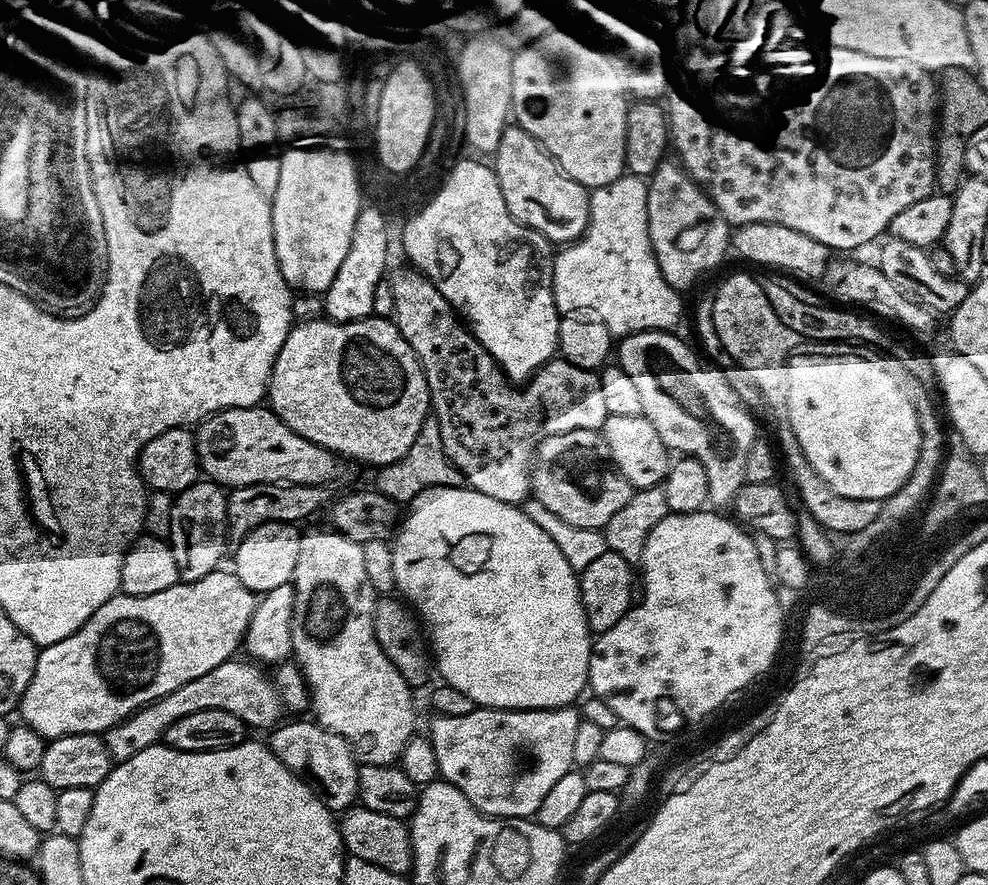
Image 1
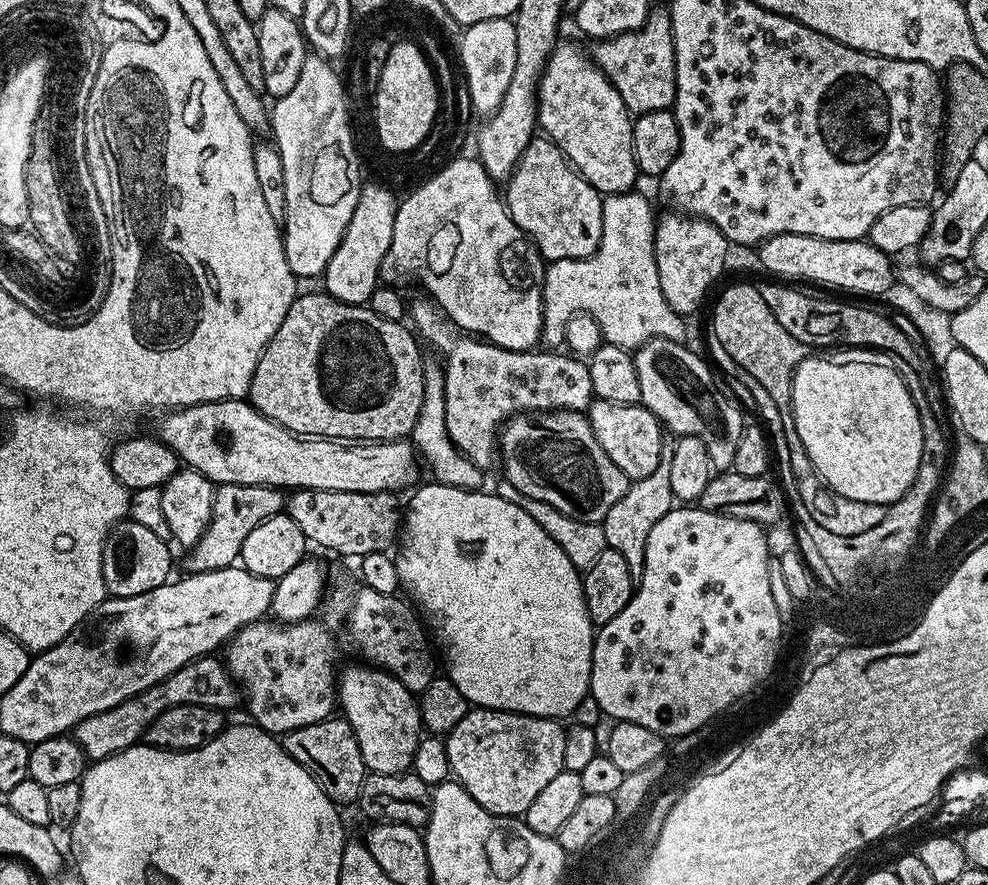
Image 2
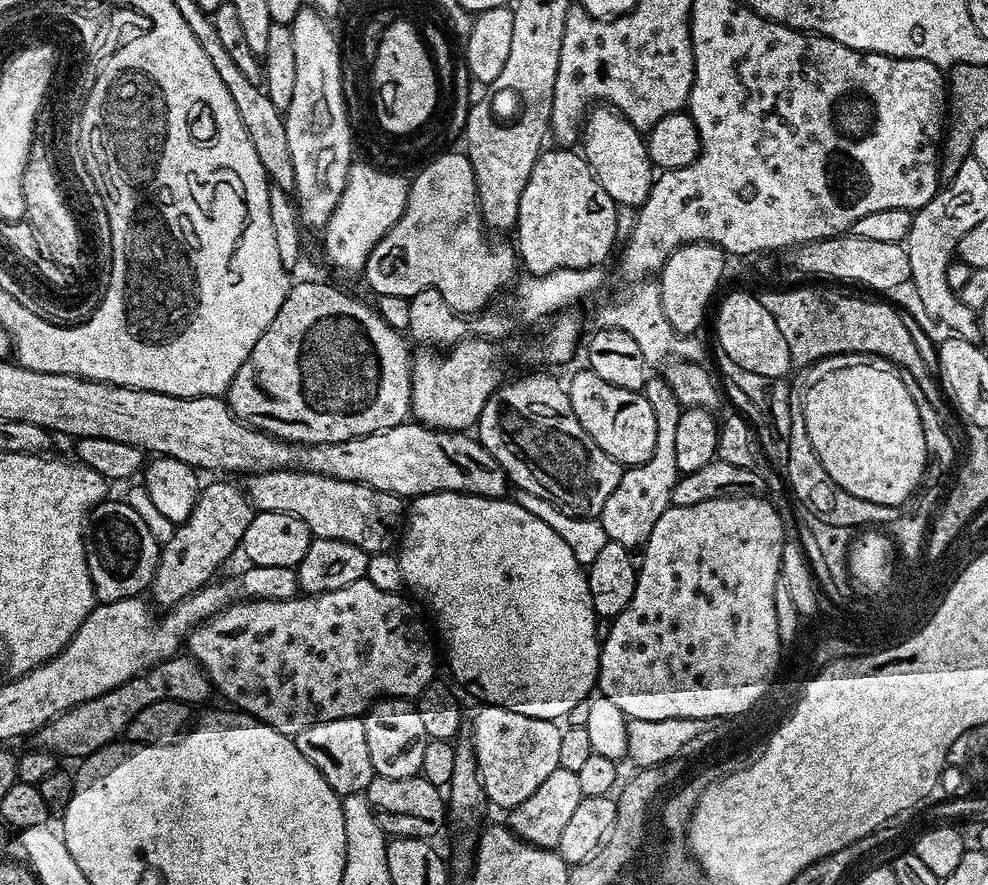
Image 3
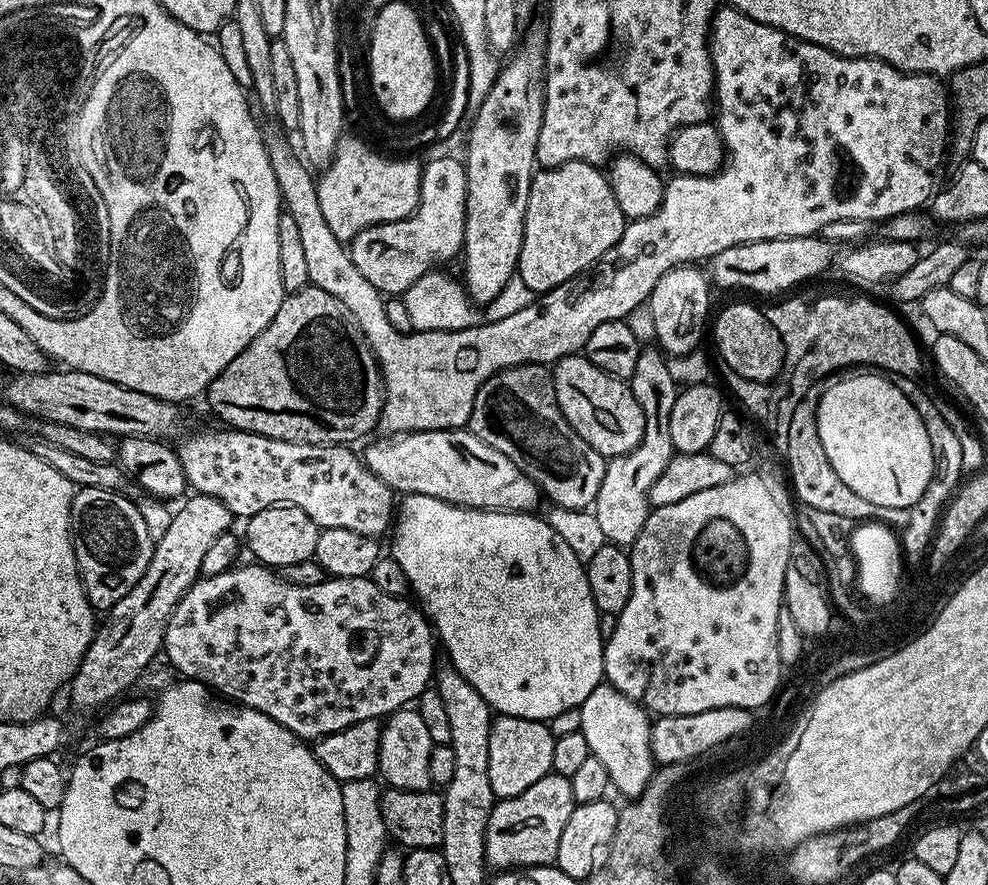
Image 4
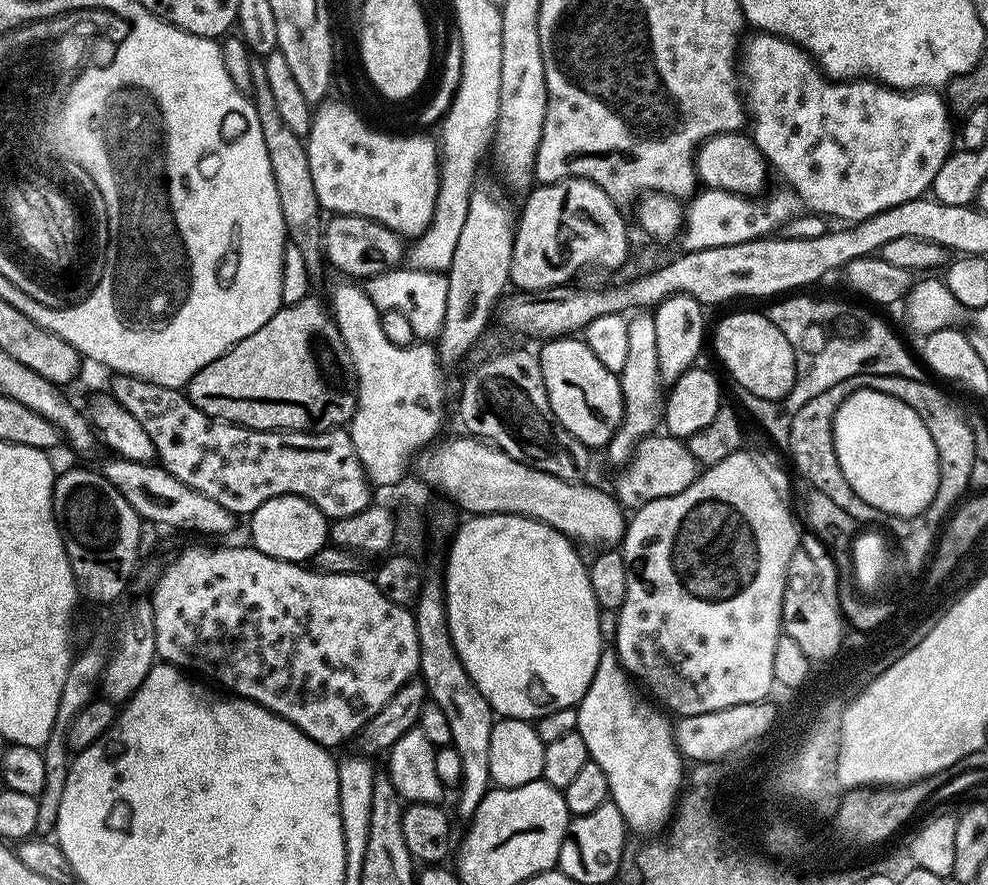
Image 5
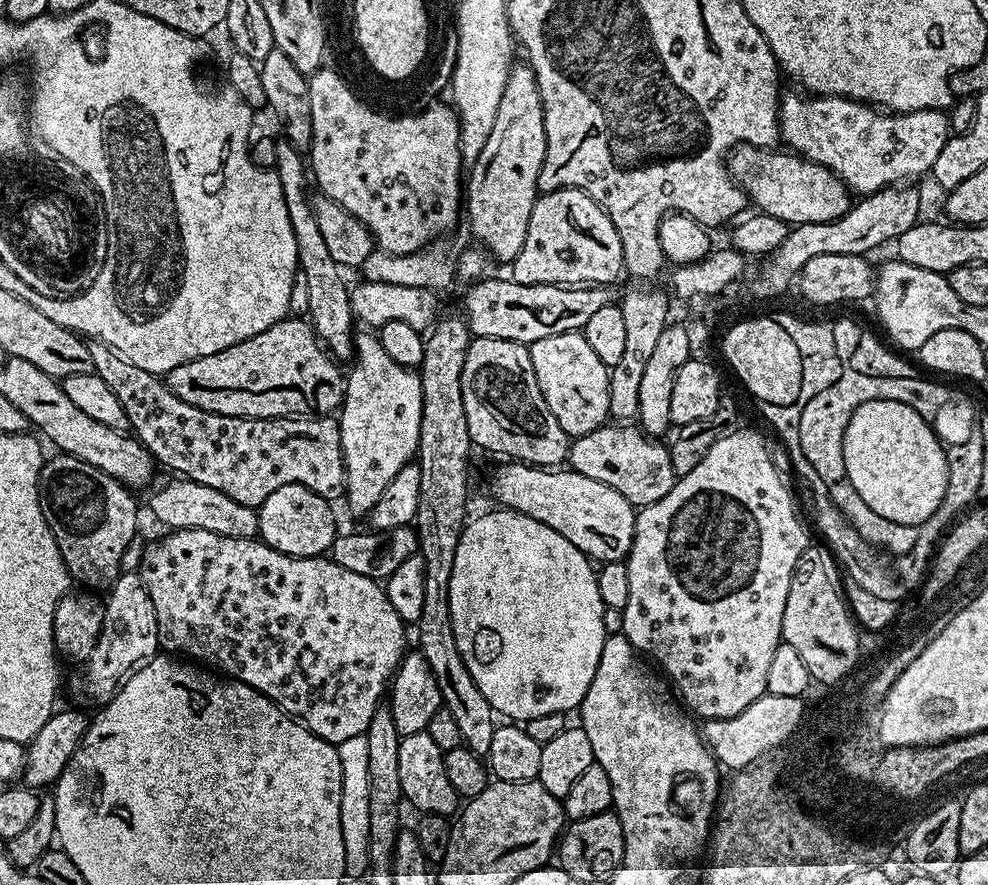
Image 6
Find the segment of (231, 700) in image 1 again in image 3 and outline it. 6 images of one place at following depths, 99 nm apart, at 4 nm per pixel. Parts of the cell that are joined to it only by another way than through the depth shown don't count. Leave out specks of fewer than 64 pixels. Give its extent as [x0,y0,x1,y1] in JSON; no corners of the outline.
[34,654,213,762]

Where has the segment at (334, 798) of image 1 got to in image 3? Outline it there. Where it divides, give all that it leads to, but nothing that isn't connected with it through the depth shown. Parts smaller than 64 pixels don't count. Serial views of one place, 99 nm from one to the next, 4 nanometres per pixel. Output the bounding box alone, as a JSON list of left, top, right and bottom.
[294,716,377,798]

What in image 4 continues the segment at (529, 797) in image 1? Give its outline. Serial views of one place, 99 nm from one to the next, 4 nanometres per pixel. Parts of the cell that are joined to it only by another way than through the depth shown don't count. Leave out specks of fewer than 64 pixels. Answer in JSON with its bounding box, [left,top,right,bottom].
[490,715,556,798]

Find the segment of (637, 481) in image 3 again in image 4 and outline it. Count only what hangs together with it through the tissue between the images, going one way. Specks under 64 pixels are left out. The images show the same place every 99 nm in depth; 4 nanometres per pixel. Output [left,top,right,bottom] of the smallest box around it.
[594,347,678,546]

